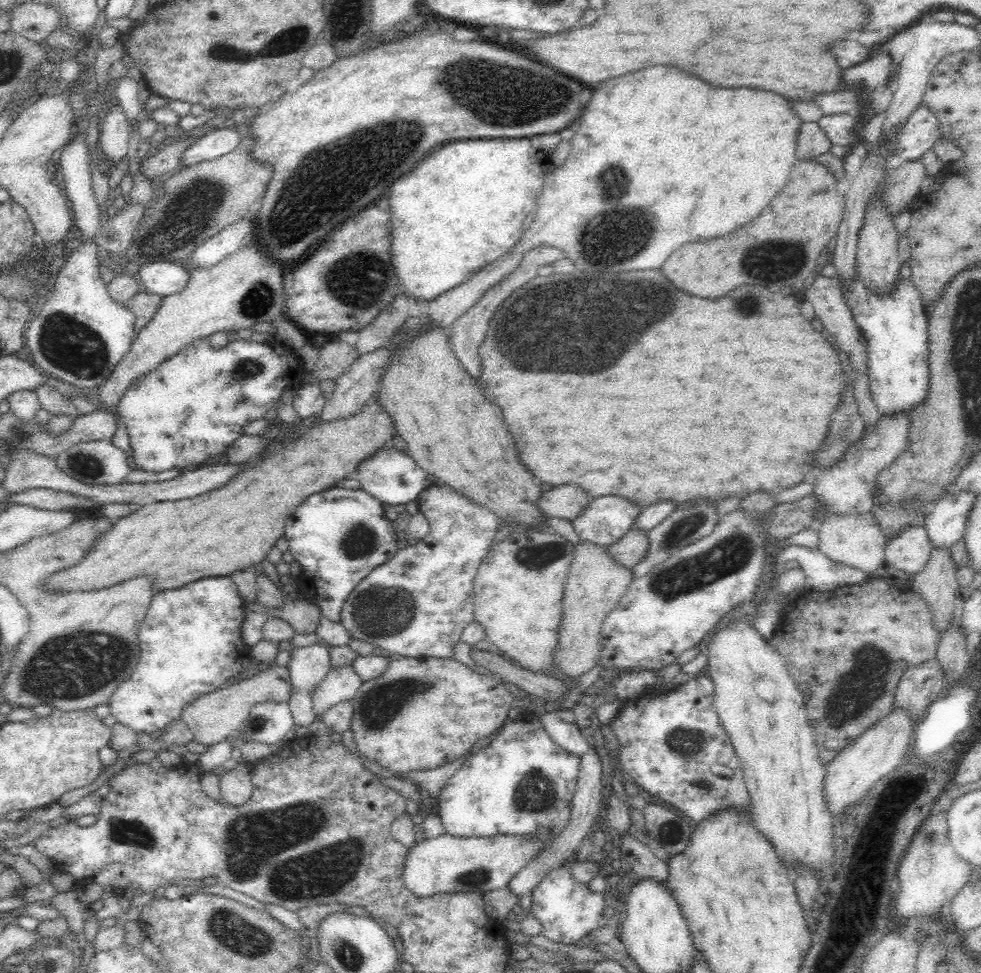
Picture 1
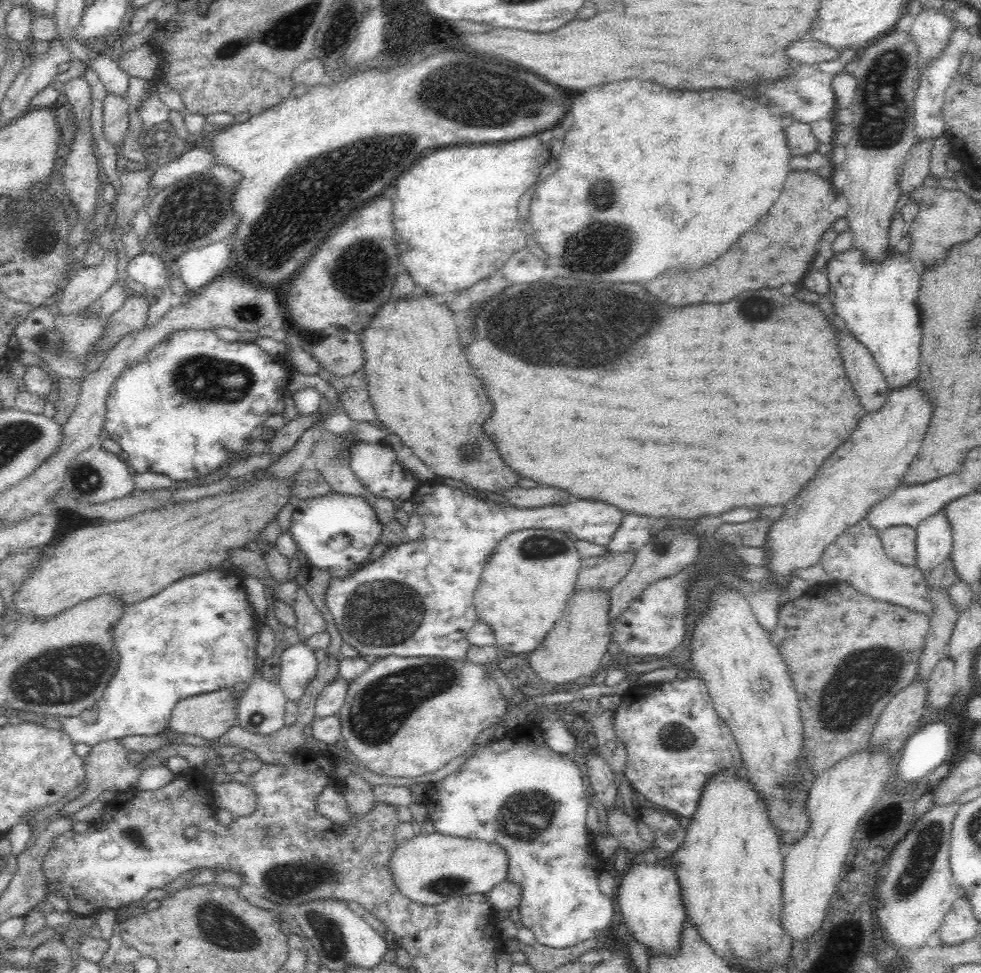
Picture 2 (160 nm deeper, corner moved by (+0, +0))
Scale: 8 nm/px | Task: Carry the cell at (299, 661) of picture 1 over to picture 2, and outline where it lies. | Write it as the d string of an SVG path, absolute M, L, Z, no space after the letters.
M303 642L284 649L277 683L287 699L299 702L308 683L316 676L318 665L314 651Z

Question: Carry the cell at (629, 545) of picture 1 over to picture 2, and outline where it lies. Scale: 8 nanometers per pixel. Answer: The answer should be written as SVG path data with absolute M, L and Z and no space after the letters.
M610 552L602 556L582 558L580 570L575 582L575 590L603 588L610 591L630 570L635 561L636 552Z

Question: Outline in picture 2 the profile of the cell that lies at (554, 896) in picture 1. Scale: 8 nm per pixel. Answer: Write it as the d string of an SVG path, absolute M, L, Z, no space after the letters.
M526 721L519 727L509 730L501 739L493 740L485 747L478 749L475 755L469 759L460 760L459 770L435 782L433 788L434 791L430 790L428 792L430 794L430 804L428 804L427 809L428 819L434 823L436 832L445 836L487 841L490 844L498 845L500 849L506 851L509 867L506 881L516 883L522 889L521 901L516 906L520 911L521 917L519 920L522 921L522 926L532 930L535 940L539 944L554 949L569 948L586 940L600 937L600 932L611 924L612 914L614 914L612 911L612 898L602 894L598 884L598 874L602 873L602 868L596 867L603 860L595 852L593 836L586 827L586 815L590 805L588 804L588 798L586 798L586 787L584 787L582 772L578 769L570 754L558 754L552 752L546 746L540 725L534 721Z

